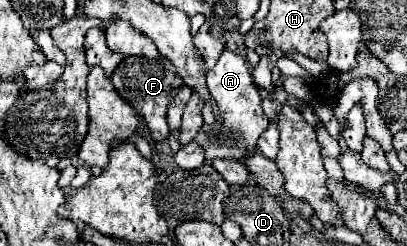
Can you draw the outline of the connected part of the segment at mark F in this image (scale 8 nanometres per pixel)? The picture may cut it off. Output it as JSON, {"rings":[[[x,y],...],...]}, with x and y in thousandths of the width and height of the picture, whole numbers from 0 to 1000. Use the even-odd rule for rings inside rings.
{"rings":[[[307,228],[302,252],[287,268],[287,285],[273,309],[278,350],[287,358],[292,390],[337,447],[346,472],[351,504],[361,512],[371,569],[400,577],[415,553],[415,504],[410,504],[410,439],[435,390],[435,374],[450,350],[450,317],[435,301],[430,268],[410,252],[410,236],[391,244],[366,244],[366,236],[332,236],[332,228]]]}

